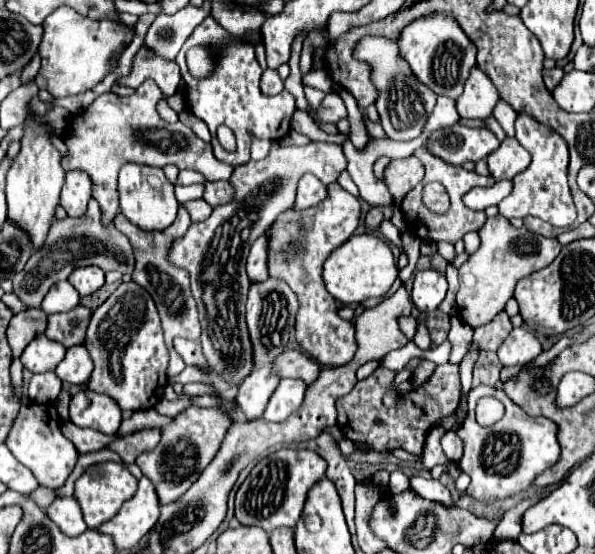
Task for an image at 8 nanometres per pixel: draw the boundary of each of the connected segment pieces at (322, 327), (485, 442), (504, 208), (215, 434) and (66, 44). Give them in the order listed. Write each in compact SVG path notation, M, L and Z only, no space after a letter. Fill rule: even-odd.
M339 182L327 186L325 202L317 204L315 208L297 214L293 210L283 212L271 230L269 240L269 276L283 278L291 290L299 298L299 312L297 312L297 342L301 348L313 356L323 366L345 366L353 360L357 342L355 342L355 326L339 318L335 298L325 290L325 282L321 278L323 264L327 256L339 248L347 238L353 234L359 222L359 200L341 188Z
M485 384L471 388L469 412L457 430L457 436L463 440L463 456L459 460L459 468L471 478L467 494L483 504L493 504L497 500L505 500L523 490L529 490L539 474L557 464L561 452L555 422L549 418L527 416L509 396L505 396L501 388L491 388ZM481 396L495 396L505 406L505 416L493 426L481 426L475 420L475 404Z
M517 114L515 138L531 154L531 164L525 172L517 174L513 182L513 192L499 204L499 214L505 218L525 218L537 216L553 226L571 226L575 220L575 206L571 190L567 186L567 166L569 166L569 146L555 130L537 122L529 114Z
M191 406L185 412L177 414L167 426L163 426L161 442L157 444L157 448L141 454L135 460L141 472L153 480L161 504L175 502L189 490L189 486L199 478L205 466L215 458L229 424L231 418L217 408Z
M59 6L43 22L43 40L39 46L41 70L35 84L53 96L75 96L99 84L111 68L111 56L133 38L133 28L117 26L109 20L89 20L69 6Z

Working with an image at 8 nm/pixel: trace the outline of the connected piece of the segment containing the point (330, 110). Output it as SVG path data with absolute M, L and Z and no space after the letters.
M335 92L327 94L325 100L323 100L323 104L321 104L319 116L321 116L321 120L331 122L331 124L335 124L339 118L347 118L347 108L345 108L341 96L335 94Z

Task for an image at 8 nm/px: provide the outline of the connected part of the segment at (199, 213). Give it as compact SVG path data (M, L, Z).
M189 200L183 206L189 210L193 222L195 220L207 220L211 216L211 210L213 210L205 200Z

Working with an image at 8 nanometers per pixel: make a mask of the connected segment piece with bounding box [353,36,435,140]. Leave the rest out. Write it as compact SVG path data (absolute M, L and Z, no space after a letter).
M369 36L357 42L353 56L373 66L373 86L377 86L379 94L375 106L385 134L391 140L413 140L421 134L427 118L435 108L435 94L433 90L429 92L423 82L417 82L417 76L413 74L413 70L409 70L409 64L401 58L399 50L399 40Z

